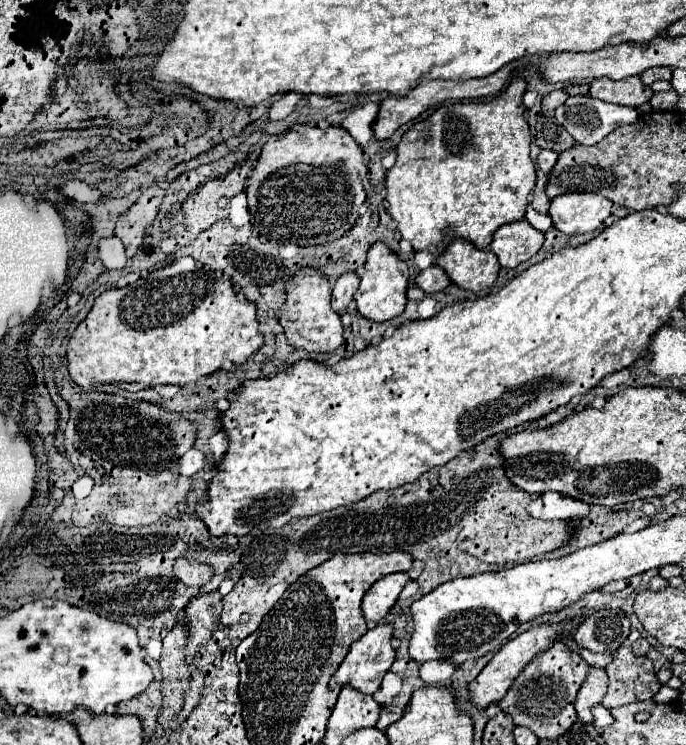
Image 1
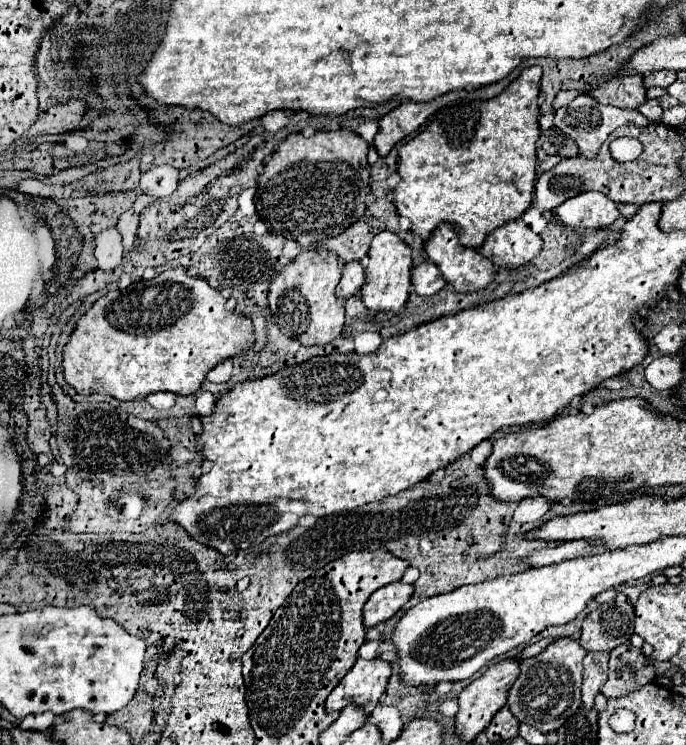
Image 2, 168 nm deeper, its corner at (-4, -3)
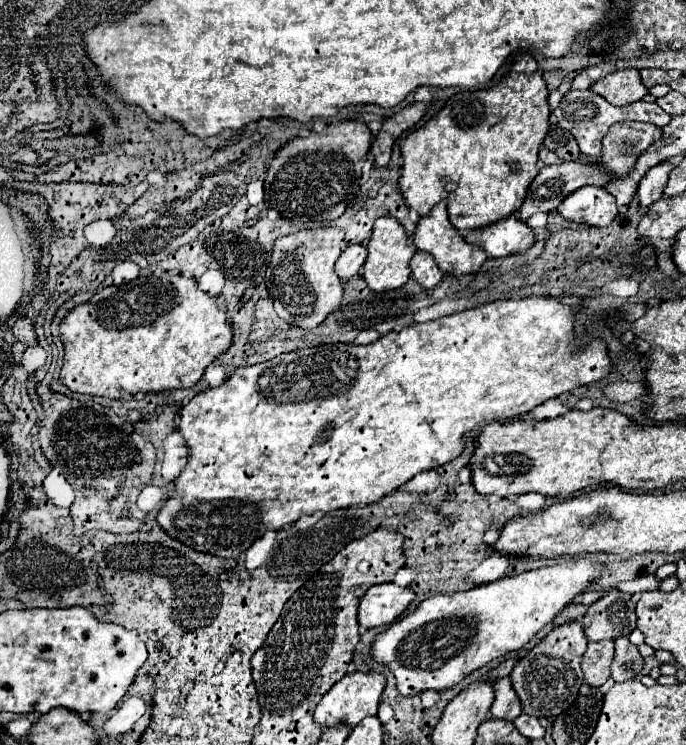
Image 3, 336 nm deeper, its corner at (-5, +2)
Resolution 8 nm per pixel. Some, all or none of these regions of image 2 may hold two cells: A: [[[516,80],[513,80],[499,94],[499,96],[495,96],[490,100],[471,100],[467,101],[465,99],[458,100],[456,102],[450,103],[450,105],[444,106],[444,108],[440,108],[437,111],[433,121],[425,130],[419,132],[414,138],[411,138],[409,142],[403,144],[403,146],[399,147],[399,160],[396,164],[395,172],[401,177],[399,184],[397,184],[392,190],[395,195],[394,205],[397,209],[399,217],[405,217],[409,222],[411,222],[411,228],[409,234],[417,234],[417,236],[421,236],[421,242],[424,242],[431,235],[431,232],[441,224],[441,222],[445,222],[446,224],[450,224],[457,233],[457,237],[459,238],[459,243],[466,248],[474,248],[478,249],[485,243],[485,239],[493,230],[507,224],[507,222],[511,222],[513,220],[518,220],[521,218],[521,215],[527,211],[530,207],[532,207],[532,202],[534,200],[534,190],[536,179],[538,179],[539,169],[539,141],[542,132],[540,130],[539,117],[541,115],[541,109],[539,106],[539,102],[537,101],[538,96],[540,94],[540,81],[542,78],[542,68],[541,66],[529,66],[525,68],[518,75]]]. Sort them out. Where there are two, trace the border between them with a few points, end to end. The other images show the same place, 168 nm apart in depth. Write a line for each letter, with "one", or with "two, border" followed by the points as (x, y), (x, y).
A: one

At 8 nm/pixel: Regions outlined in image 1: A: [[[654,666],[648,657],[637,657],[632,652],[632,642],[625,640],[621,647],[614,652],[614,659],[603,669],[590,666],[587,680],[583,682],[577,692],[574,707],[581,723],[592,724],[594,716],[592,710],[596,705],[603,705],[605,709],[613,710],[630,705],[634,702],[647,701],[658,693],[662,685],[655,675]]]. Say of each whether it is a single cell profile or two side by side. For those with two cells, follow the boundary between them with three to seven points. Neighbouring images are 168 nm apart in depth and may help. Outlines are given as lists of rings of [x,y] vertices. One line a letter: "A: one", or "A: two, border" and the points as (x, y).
A: two, border (604, 667), (607, 687), (601, 703)

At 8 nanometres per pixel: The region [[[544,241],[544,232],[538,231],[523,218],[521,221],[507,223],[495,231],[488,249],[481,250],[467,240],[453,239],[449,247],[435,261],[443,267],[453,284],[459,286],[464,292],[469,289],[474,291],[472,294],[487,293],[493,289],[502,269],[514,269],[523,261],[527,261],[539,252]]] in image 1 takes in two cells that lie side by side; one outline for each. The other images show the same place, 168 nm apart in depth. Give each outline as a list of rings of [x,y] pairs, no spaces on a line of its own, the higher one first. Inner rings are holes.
[[[523,218],[495,231],[488,250],[495,253],[501,268],[510,270],[539,252],[544,241],[544,232],[538,231]]]
[[[453,239],[435,261],[443,267],[453,284],[464,292],[467,289],[474,291],[472,294],[491,291],[503,269],[495,253],[478,249],[463,239]]]

